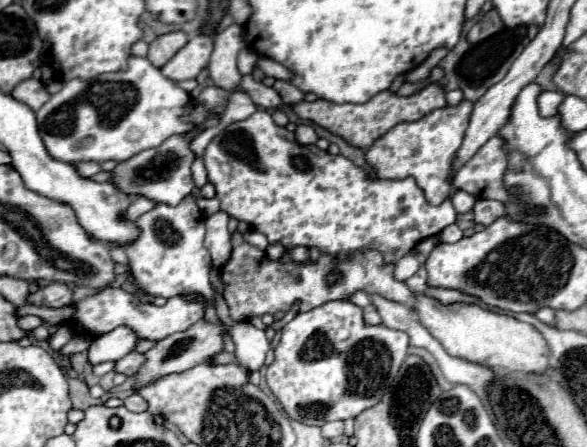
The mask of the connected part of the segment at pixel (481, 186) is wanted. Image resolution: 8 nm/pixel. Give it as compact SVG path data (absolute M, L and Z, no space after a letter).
M496 135L456 173L454 187L462 189L476 199L496 199L508 203L518 189L504 187L504 173L508 171L506 141Z

